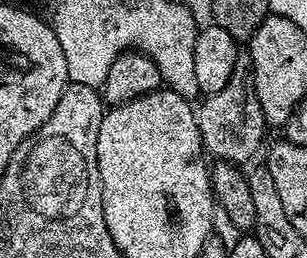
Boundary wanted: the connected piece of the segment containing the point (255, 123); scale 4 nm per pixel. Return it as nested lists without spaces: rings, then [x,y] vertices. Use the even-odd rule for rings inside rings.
[[[241,53],[238,56],[234,73],[231,74],[227,85],[219,93],[204,96],[200,103],[196,113],[201,144],[214,160],[245,165],[245,162],[260,149],[261,142],[263,147],[266,142],[267,124],[263,117],[263,109],[259,105],[259,97],[255,93],[253,66],[248,54]]]

